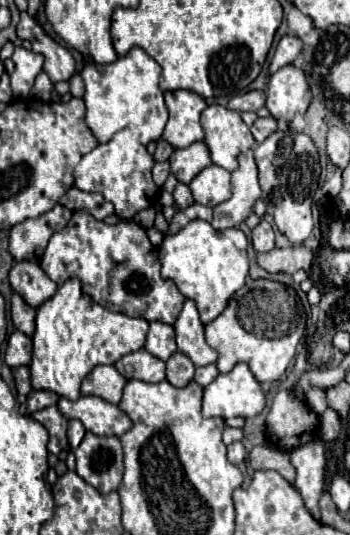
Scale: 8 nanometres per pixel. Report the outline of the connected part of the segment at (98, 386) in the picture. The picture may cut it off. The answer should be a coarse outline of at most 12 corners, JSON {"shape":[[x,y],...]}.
{"shape":[[112,364],[84,378],[82,394],[110,404],[122,398],[126,378]]}

